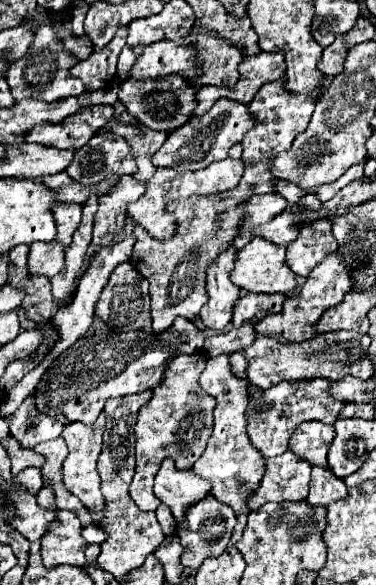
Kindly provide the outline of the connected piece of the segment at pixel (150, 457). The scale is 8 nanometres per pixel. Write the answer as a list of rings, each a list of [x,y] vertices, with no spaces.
[[[205,352],[181,354],[171,358],[167,364],[167,372],[163,384],[155,386],[151,400],[139,410],[135,424],[135,456],[137,468],[133,482],[129,486],[129,494],[141,510],[157,510],[161,500],[153,494],[153,480],[161,462],[171,458],[177,470],[189,470],[197,458],[203,454],[207,438],[213,428],[213,408],[215,398],[205,394],[199,388],[199,376],[205,368]]]

